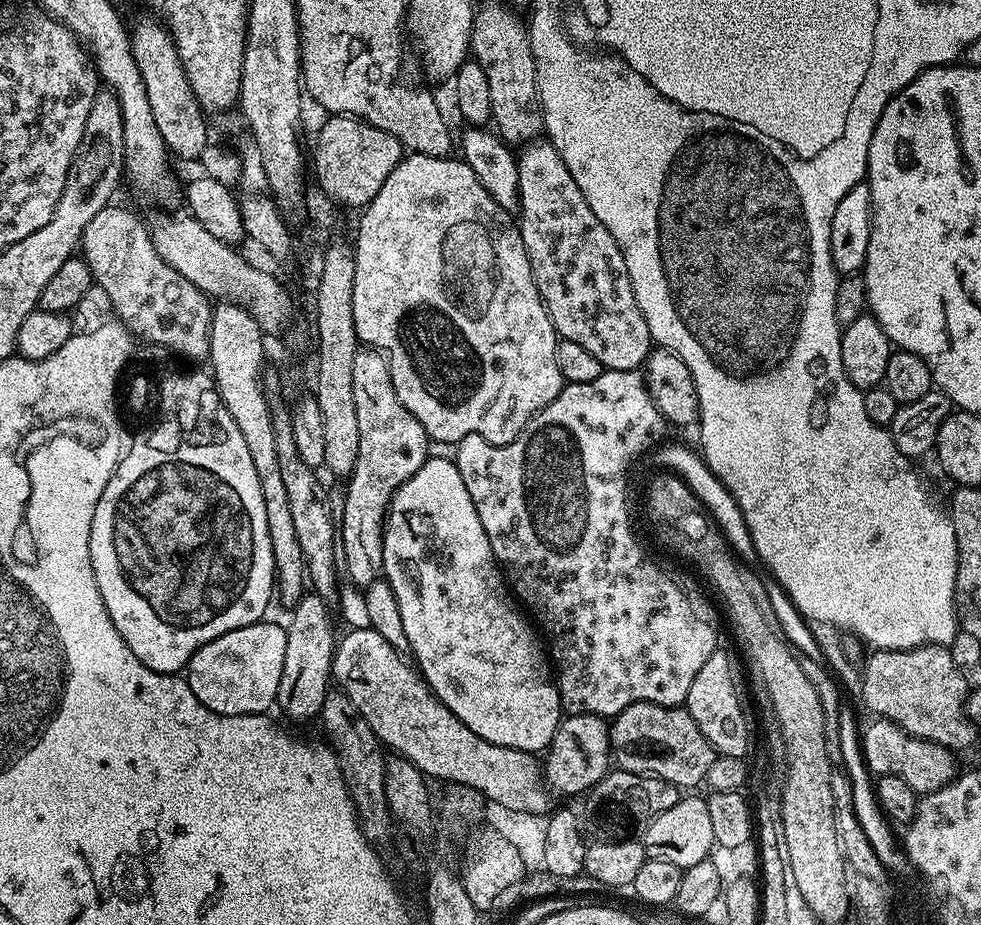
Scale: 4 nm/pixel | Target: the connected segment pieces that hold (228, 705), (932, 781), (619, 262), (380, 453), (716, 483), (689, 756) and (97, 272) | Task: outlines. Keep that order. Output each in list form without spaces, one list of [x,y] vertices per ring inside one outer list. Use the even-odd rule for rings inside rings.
[[[261,622],[242,626],[238,630],[230,630],[218,638],[203,644],[193,656],[188,659],[186,679],[190,690],[210,710],[221,712],[223,716],[259,716],[267,713],[268,707],[276,704],[278,682],[282,682],[282,666],[286,663],[287,627],[281,624]]]
[[[873,719],[873,724],[863,729],[862,745],[864,764],[873,777],[894,774],[900,776],[918,794],[937,792],[955,780],[958,775],[956,760],[951,751],[929,740],[919,740],[902,730],[892,720]]]
[[[541,138],[523,145],[516,157],[516,166],[518,168],[518,190],[520,191],[518,223],[522,234],[522,246],[526,246],[526,258],[530,258],[530,270],[534,274],[538,294],[550,314],[553,326],[556,327],[557,337],[560,340],[578,342],[578,346],[583,346],[587,352],[594,354],[594,358],[598,358],[598,362],[602,362],[602,366],[607,371],[637,371],[647,361],[649,352],[653,351],[654,341],[650,334],[650,326],[646,326],[646,318],[642,318],[642,310],[638,310],[638,298],[634,298],[634,286],[630,282],[630,274],[626,270],[626,262],[622,258],[622,250],[618,246],[618,242],[612,237],[610,230],[606,230],[606,226],[602,226],[602,222],[598,222],[598,214],[594,214],[594,210],[590,210],[586,198],[582,198],[582,190],[578,190],[578,182],[574,182],[570,170],[566,170],[566,162],[562,162],[562,154],[558,154],[556,147],[547,139]]]
[[[371,346],[357,347],[354,354],[353,367],[354,407],[358,413],[358,462],[354,462],[354,470],[346,477],[348,489],[344,492],[344,513],[338,516],[338,544],[342,549],[342,564],[348,567],[348,576],[360,590],[368,588],[381,579],[384,566],[384,522],[388,519],[388,508],[392,504],[392,496],[402,485],[423,466],[430,455],[430,441],[426,430],[422,430],[422,422],[398,402],[398,394],[394,394],[394,382],[390,378],[388,359],[384,353]]]
[[[663,443],[653,448],[651,452],[645,453],[644,462],[650,466],[658,464],[663,471],[679,477],[698,498],[700,504],[707,509],[712,521],[719,526],[720,533],[724,535],[724,540],[732,549],[732,554],[737,561],[743,562],[745,565],[747,565],[746,563],[757,563],[758,557],[754,538],[750,534],[750,526],[746,526],[746,518],[742,518],[741,508],[734,502],[733,496],[722,486],[720,479],[709,470],[703,457],[694,448],[692,450],[684,444],[668,443]]]
[[[634,702],[611,721],[608,741],[612,744],[611,759],[619,771],[657,776],[681,790],[703,785],[717,757],[702,730],[698,730],[698,722],[690,718],[684,706],[671,708],[654,702]]]
[[[109,206],[98,210],[86,226],[82,241],[82,255],[90,266],[92,278],[97,289],[108,295],[112,308],[117,312],[119,323],[123,324],[133,337],[149,344],[161,344],[165,350],[177,352],[180,356],[189,356],[192,360],[204,360],[210,346],[210,332],[212,330],[213,301],[194,282],[190,282],[174,270],[158,254],[152,241],[152,234],[147,223],[143,224],[128,208]]]

